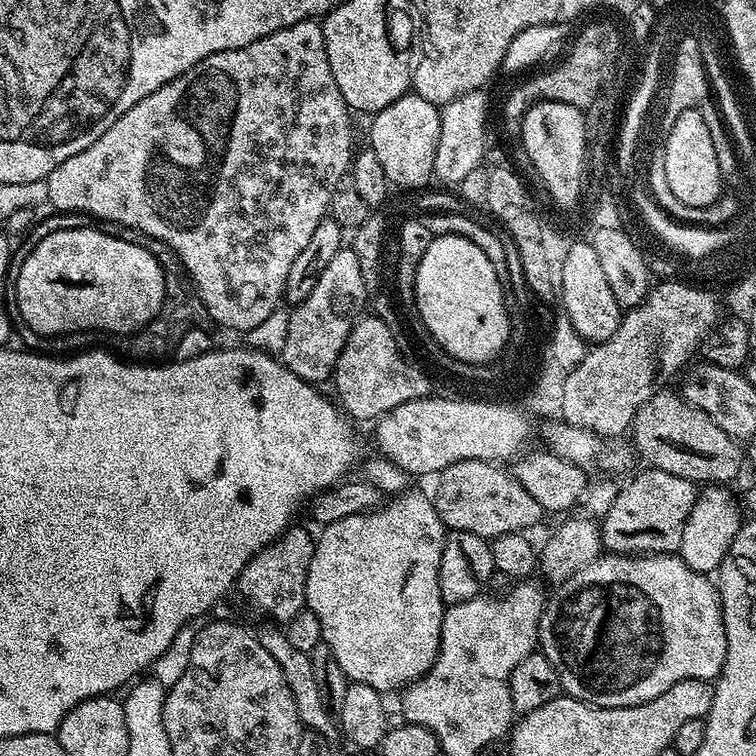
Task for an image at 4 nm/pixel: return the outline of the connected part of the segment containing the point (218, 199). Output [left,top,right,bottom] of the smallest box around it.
[46,19,354,334]

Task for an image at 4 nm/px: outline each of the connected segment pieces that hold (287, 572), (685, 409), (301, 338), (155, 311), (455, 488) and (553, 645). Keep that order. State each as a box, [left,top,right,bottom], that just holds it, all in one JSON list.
[[235,526,316,620],[630,391,746,486],[282,246,366,385],[14,228,164,338],[434,460,545,538],[539,554,728,708]]

